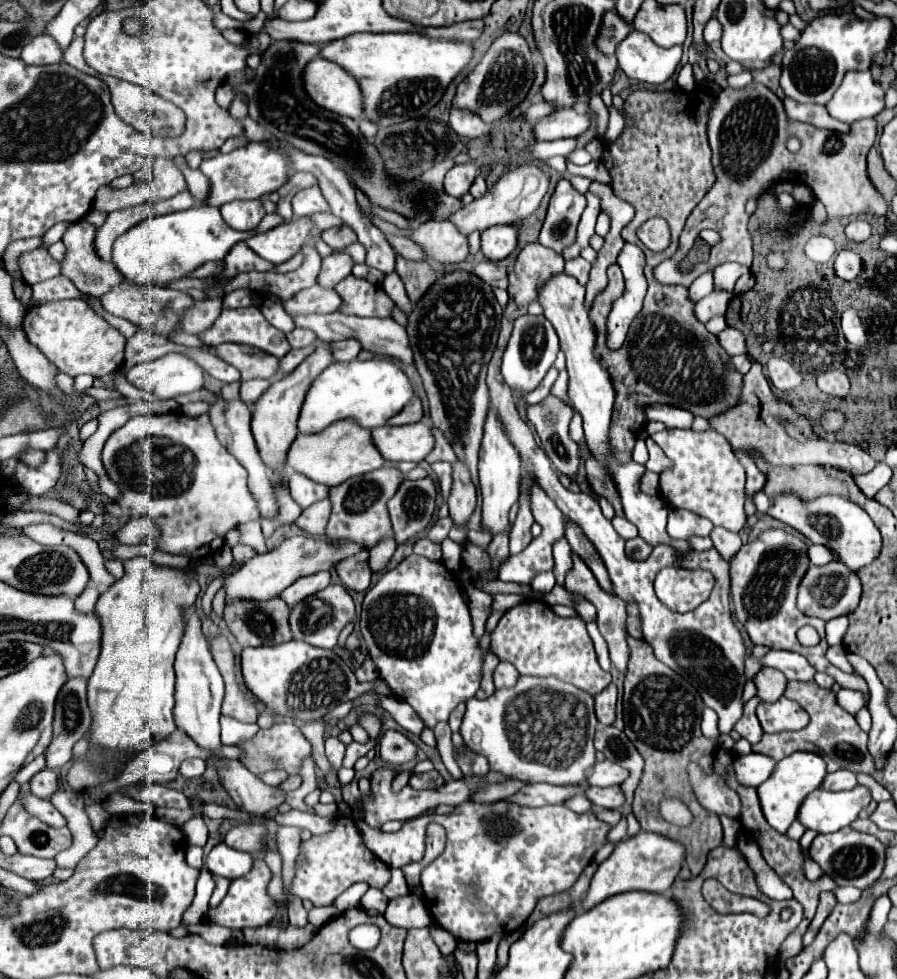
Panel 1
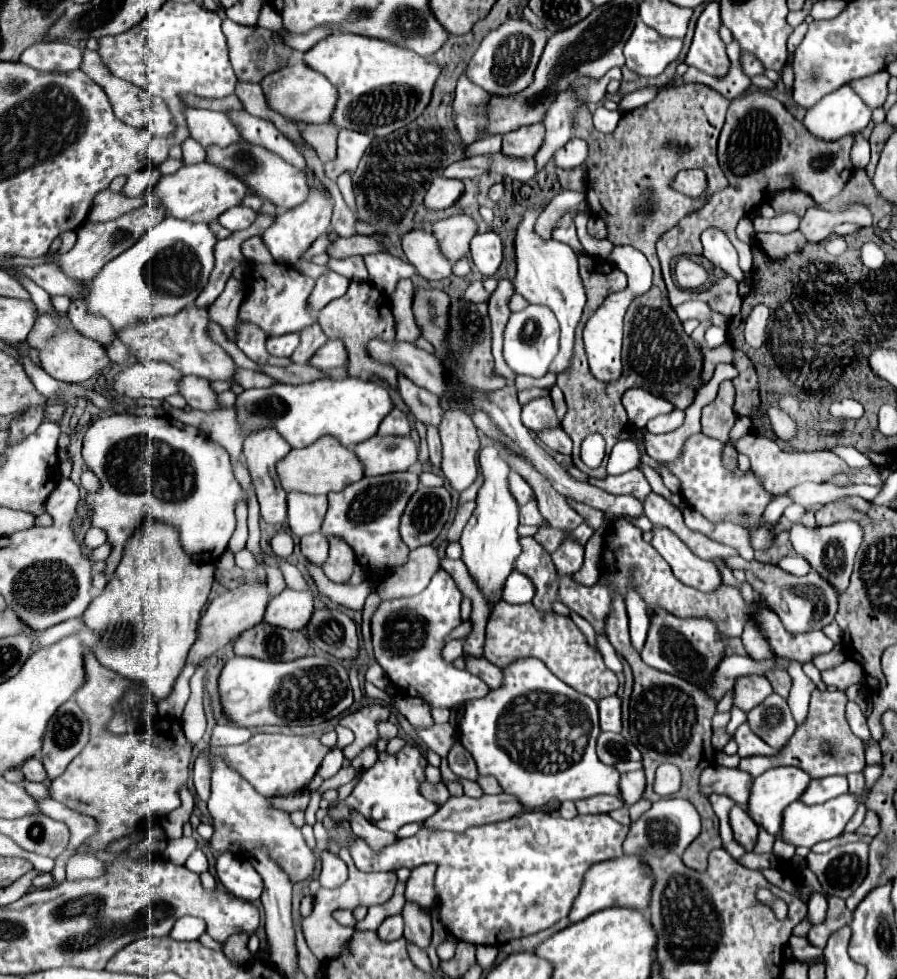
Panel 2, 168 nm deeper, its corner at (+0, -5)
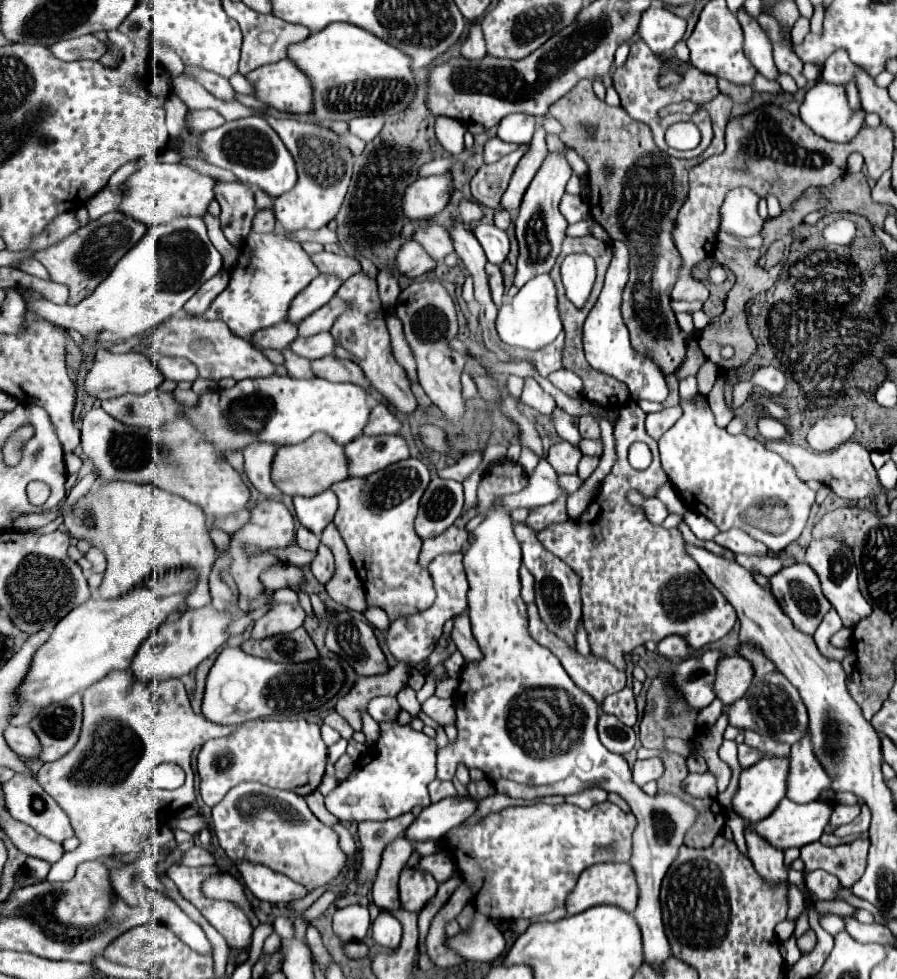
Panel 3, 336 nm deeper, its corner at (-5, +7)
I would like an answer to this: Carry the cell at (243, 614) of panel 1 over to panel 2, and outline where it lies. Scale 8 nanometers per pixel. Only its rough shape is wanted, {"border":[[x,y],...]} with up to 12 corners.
{"border":[[266,620],[234,640],[234,654],[294,660],[310,652],[304,632]]}

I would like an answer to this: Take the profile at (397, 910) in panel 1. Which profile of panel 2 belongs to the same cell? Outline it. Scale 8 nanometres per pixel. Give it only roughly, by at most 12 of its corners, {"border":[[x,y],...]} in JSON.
{"border":[[402,914],[388,916],[378,928],[386,942],[398,940],[404,932]]}

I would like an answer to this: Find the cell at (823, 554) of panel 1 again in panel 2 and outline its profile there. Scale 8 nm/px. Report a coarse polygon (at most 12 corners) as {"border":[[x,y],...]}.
{"border":[[802,556],[782,558],[782,570],[804,576],[812,570]]}

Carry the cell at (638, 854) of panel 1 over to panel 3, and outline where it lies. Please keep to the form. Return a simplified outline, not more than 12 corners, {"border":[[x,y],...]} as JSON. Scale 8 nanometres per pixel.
{"border":[[629,864],[581,872],[567,914],[609,904],[633,912],[639,888]]}

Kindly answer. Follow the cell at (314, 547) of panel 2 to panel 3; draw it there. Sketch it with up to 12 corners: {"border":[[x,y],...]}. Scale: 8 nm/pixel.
{"border":[[319,546],[311,562],[313,576],[325,586],[335,574],[333,554]]}

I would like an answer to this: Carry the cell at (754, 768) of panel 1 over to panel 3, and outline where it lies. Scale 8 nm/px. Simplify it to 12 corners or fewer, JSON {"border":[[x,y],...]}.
{"border":[[711,772],[689,774],[683,792],[693,798],[715,798],[717,784]]}

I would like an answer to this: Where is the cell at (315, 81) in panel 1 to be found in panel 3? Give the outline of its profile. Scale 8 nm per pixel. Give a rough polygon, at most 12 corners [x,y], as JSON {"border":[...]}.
{"border":[[291,60],[245,78],[265,106],[311,112],[311,84]]}

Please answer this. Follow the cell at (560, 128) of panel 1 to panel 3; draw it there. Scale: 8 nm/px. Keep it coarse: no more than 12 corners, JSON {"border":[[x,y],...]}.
{"border":[[505,116],[497,136],[505,142],[529,144],[535,116]]}

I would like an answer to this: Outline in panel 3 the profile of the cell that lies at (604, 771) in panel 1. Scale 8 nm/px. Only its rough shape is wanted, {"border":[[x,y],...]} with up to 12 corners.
{"border":[[661,758],[637,760],[633,782],[643,786],[665,772]]}

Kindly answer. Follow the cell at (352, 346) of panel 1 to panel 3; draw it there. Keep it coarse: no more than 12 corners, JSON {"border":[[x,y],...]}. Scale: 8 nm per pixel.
{"border":[[329,332],[297,336],[291,352],[309,360],[333,354],[335,340]]}

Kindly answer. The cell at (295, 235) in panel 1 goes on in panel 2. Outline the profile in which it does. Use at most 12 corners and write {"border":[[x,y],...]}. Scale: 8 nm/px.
{"border":[[322,182],[310,200],[278,214],[262,240],[292,266],[328,230],[332,202]]}

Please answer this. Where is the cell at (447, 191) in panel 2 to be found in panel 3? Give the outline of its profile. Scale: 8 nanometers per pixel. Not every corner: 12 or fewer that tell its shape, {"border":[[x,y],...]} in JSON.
{"border":[[447,174],[419,178],[401,198],[409,220],[425,220],[449,202]]}

